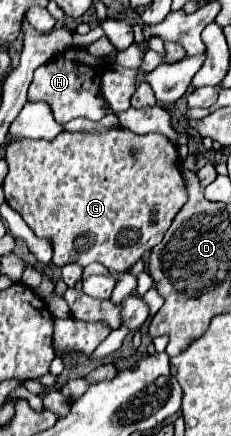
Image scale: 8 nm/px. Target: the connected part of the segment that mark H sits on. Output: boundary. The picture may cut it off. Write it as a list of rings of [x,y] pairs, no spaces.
[[[69,49],[63,55],[59,55],[57,59],[51,59],[49,63],[41,65],[35,75],[33,75],[33,83],[29,87],[29,101],[47,101],[53,109],[55,121],[59,125],[65,125],[67,121],[75,119],[75,117],[85,117],[91,121],[99,121],[107,115],[109,111],[109,103],[105,101],[105,97],[99,91],[93,91],[93,87],[85,87],[85,77],[79,69],[79,61],[75,61],[75,51],[79,51],[81,55],[85,55],[81,49]]]

